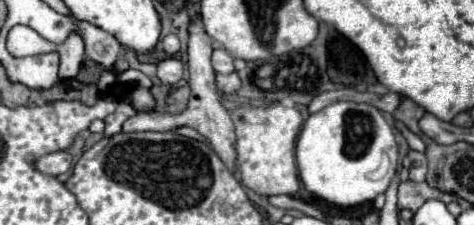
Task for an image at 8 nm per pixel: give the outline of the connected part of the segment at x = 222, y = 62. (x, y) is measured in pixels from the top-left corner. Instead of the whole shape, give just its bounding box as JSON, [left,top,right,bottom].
[212,49,234,73]

